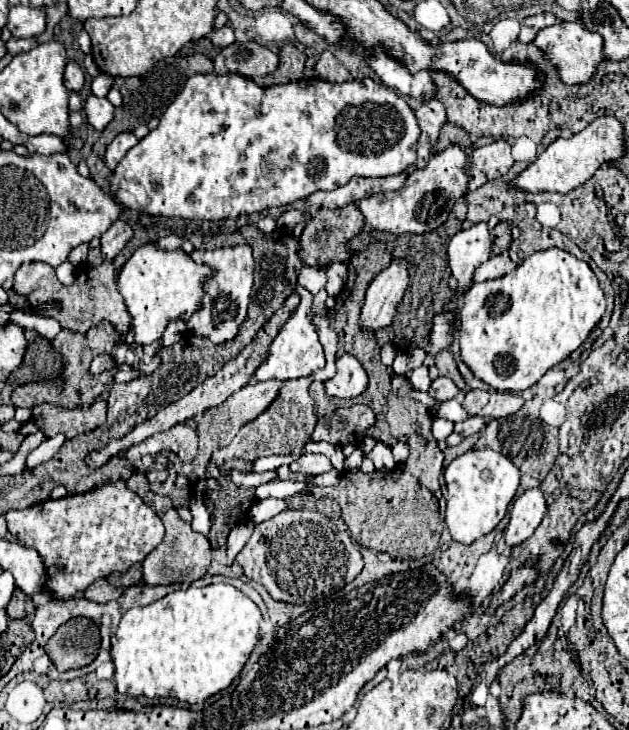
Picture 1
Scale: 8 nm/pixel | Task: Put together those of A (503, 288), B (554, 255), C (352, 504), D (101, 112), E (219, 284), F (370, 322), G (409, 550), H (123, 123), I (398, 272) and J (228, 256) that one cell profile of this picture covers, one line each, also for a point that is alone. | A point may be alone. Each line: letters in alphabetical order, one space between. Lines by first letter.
A B
C G
D
E J
F I
H

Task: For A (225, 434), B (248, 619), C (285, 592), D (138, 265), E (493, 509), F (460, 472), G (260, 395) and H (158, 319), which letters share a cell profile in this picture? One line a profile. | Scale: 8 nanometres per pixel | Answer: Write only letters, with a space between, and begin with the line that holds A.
A G
B
C
D H
E F

